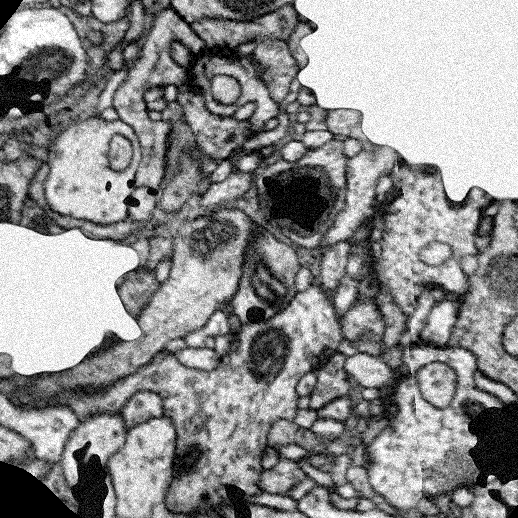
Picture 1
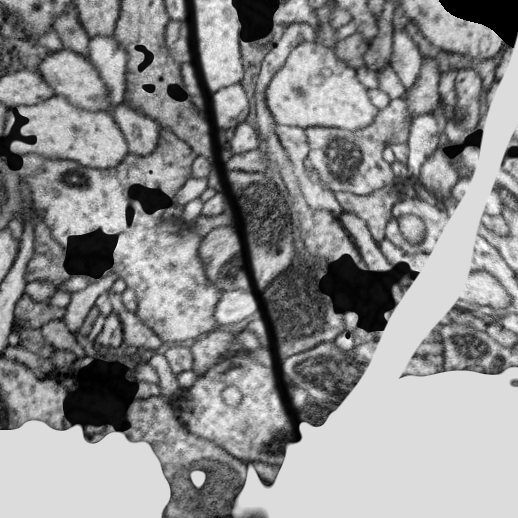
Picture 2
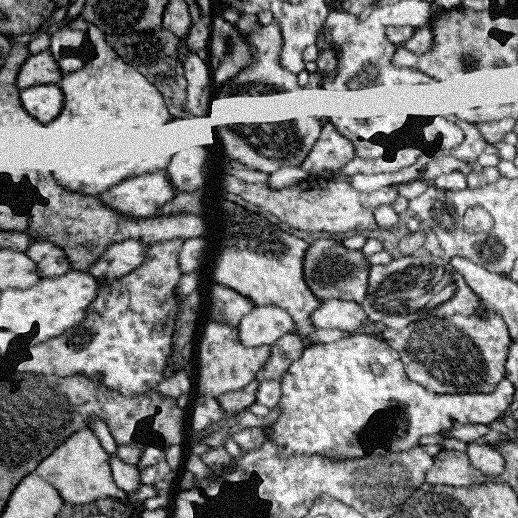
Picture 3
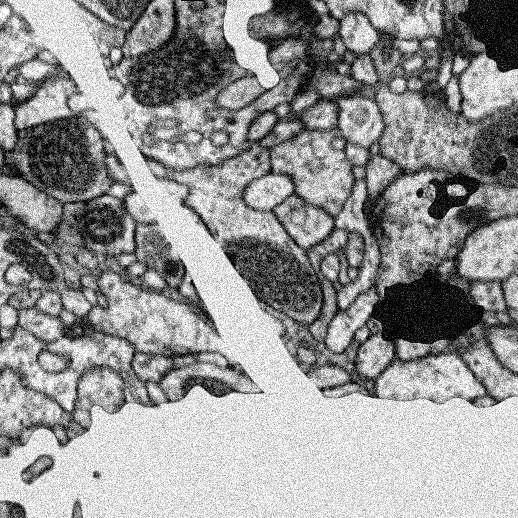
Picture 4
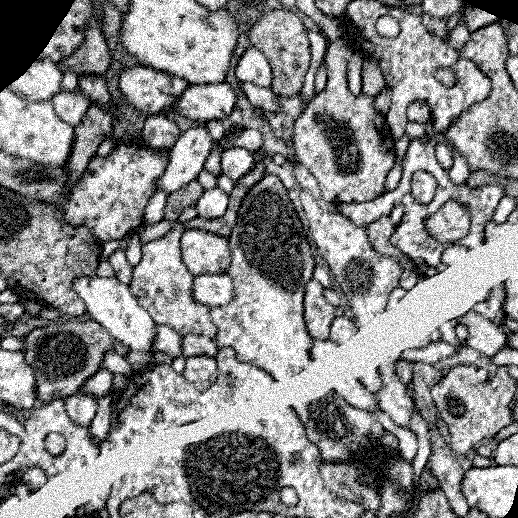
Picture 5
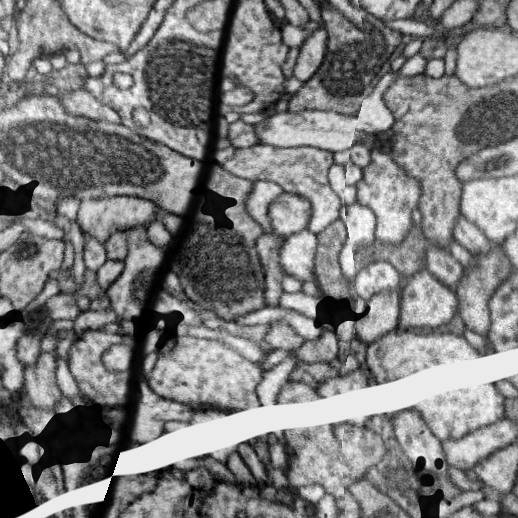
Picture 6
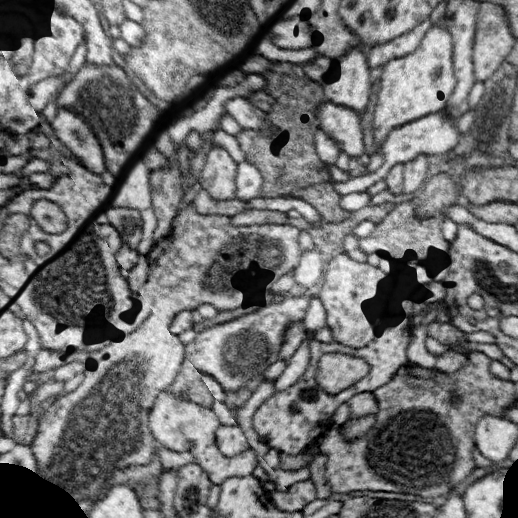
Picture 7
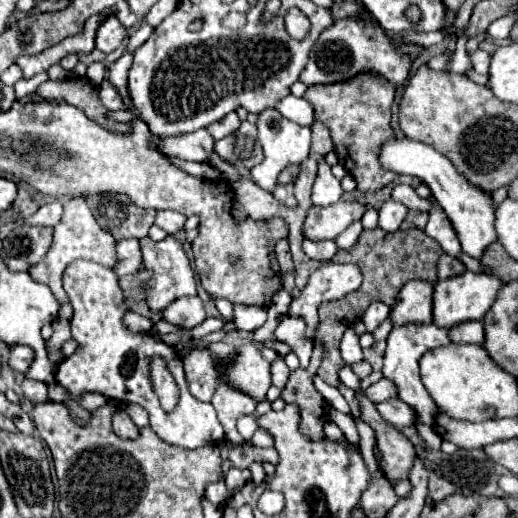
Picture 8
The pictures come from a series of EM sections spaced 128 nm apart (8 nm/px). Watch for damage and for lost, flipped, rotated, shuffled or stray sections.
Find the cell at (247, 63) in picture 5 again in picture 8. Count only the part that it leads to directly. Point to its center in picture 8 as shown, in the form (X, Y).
(394, 412)

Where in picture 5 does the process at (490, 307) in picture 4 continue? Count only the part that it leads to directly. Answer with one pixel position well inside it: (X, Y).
(72, 105)

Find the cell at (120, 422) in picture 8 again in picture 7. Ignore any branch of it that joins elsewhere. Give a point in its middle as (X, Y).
(355, 428)

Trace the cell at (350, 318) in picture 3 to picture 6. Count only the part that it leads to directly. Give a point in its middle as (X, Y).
(102, 217)

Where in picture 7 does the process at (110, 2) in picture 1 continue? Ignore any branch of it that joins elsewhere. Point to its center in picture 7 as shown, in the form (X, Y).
(496, 436)

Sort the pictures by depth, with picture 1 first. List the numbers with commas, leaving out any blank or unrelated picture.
1, 2, 3, 4, 5, 6, 7, 8

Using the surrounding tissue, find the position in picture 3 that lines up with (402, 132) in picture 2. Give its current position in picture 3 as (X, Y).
(302, 40)

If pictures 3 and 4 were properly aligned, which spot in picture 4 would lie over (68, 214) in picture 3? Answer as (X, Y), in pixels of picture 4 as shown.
(463, 347)

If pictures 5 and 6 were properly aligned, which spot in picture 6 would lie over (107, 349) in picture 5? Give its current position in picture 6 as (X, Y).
(314, 97)

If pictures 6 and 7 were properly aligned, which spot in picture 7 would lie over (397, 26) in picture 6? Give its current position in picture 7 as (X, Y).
(91, 50)

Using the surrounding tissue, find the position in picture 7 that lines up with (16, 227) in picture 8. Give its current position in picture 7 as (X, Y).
(170, 491)

